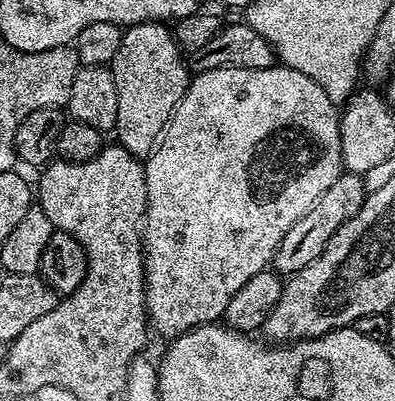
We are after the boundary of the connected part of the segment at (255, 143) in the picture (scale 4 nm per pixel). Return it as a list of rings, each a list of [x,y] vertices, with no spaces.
[[[274,65],[267,69],[239,69],[238,67],[220,67],[210,71],[194,74],[189,81],[189,88],[169,119],[169,126],[161,136],[152,155],[143,163],[145,180],[147,181],[147,205],[143,220],[143,250],[145,253],[145,314],[150,328],[153,327],[165,338],[172,341],[177,336],[191,329],[203,326],[204,323],[217,323],[224,316],[227,301],[239,293],[240,287],[255,277],[255,273],[266,270],[272,264],[273,254],[279,249],[283,237],[287,237],[287,229],[299,221],[335,185],[337,178],[343,173],[341,166],[341,121],[338,108],[319,89],[311,77],[299,73],[299,69],[291,69],[284,65]]]

